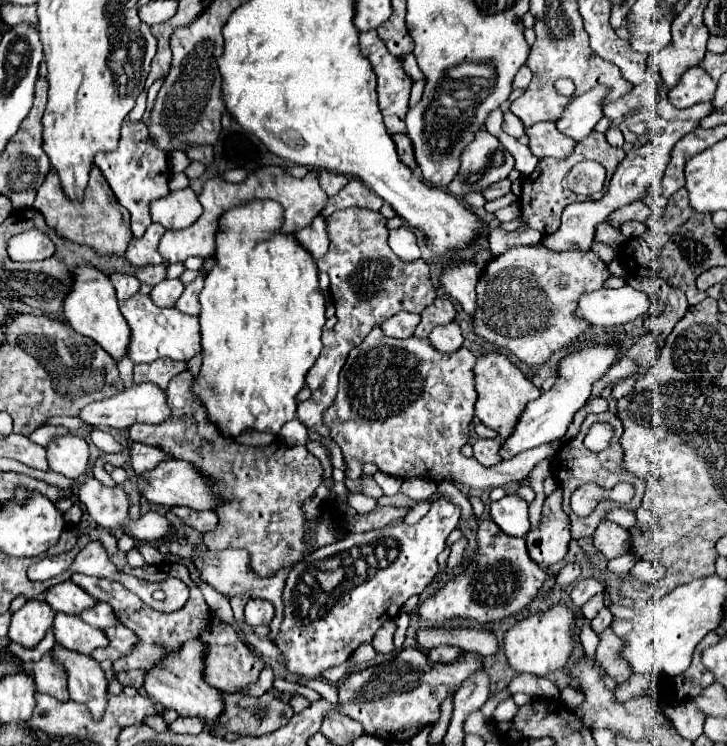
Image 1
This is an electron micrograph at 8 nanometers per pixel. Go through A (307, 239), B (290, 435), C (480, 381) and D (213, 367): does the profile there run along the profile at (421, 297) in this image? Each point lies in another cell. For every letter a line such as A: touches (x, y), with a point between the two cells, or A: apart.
A: touches (329, 239)
B: touches (301, 422)
C: apart
D: touches (317, 357)

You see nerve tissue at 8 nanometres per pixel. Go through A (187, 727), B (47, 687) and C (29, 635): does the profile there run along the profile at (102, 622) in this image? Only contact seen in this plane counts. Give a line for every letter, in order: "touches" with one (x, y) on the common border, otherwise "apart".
A: apart
B: apart
C: apart

